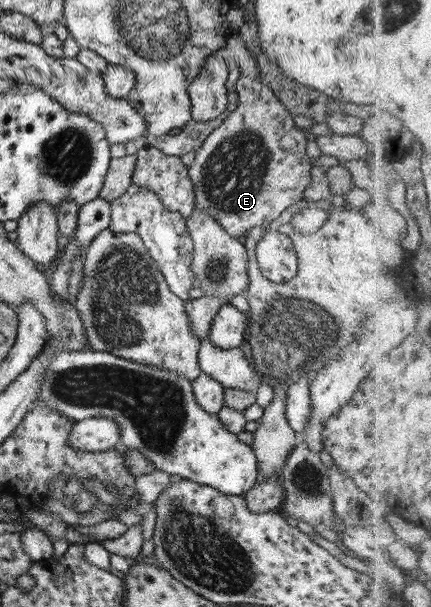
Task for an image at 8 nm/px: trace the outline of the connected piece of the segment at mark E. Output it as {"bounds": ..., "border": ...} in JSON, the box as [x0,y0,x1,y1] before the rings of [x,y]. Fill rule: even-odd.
{"bounds":[187,31,309,238],"border":[[[236,31],[229,32],[225,48],[232,53],[232,59],[240,70],[235,83],[237,104],[228,117],[204,138],[192,163],[187,166],[187,173],[194,188],[193,209],[200,209],[200,213],[214,218],[228,236],[238,238],[252,227],[266,228],[282,210],[300,199],[301,191],[309,183],[309,167],[304,134],[293,127],[292,117],[278,103],[279,99],[270,87],[262,83],[259,67]]]}

